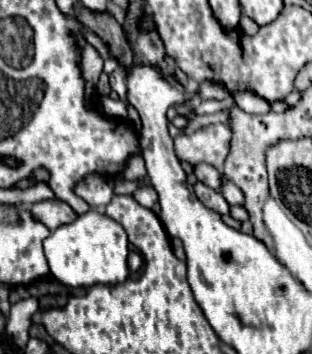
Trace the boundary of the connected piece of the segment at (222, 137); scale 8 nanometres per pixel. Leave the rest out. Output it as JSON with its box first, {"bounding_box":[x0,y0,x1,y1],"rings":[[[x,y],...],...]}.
{"bounding_box":[174,124,232,168],"rings":[[[210,124],[192,134],[178,134],[174,138],[174,150],[178,160],[198,166],[202,162],[216,168],[224,166],[230,152],[232,130],[228,124]]]}

